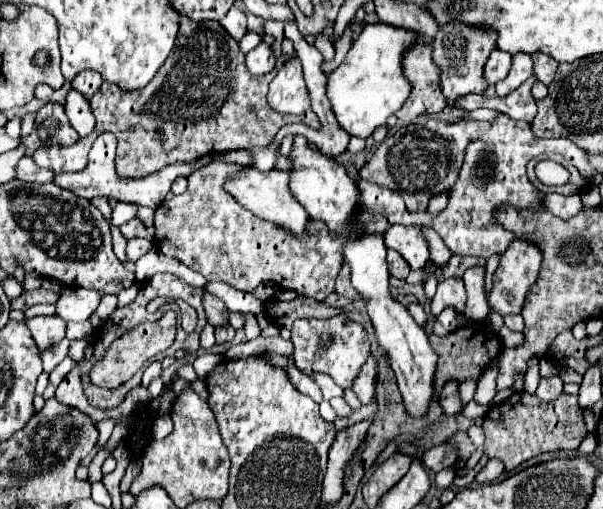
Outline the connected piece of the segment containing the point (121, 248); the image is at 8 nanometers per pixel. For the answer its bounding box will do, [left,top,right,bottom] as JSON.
[111,226,129,264]

